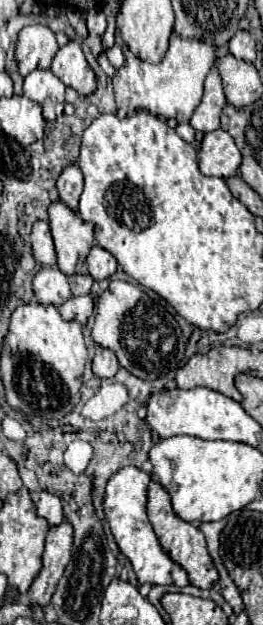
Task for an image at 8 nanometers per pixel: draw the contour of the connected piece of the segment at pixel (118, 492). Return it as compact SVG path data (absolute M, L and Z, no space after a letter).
M127 466L121 468L115 476L109 478L107 486L105 486L105 498L103 498L103 510L105 516L109 520L109 528L113 532L113 538L121 550L123 556L129 558L133 572L139 580L139 584L159 584L159 586L187 586L187 574L181 566L177 566L161 548L161 544L157 542L157 536L147 520L145 514L145 502L147 502L147 484L149 484L151 476L139 468Z

